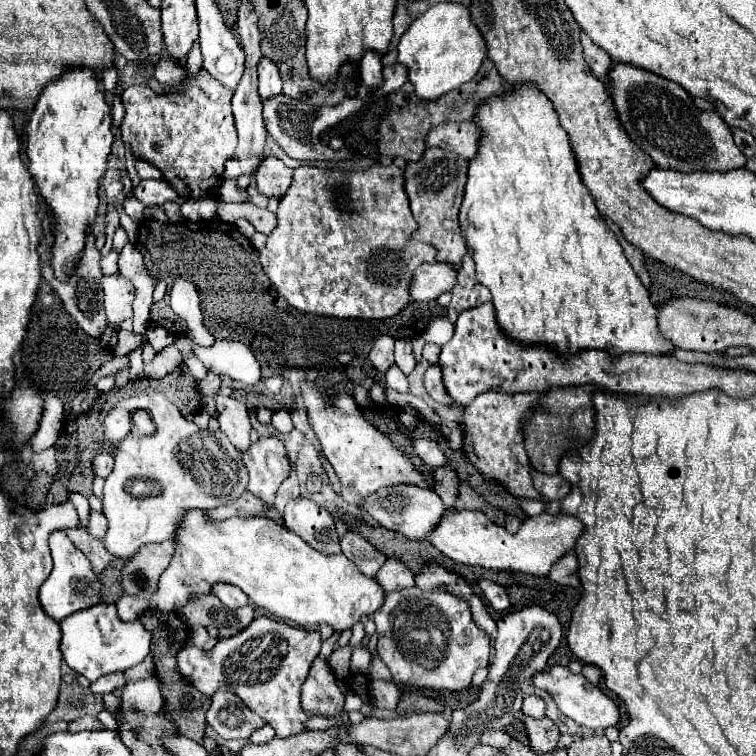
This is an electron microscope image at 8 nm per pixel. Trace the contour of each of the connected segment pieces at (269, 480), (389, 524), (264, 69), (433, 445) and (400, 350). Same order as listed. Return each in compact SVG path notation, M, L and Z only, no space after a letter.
M262 437L242 453L242 461L250 471L248 491L266 505L274 505L274 495L290 473L284 443L276 437Z
M394 485L394 487L382 487L370 497L360 501L360 507L384 529L402 533L408 539L420 541L430 535L430 531L436 527L436 523L442 519L446 507L440 501L440 497L432 489L418 489L416 485Z
M262 57L258 63L258 81L260 81L260 97L264 101L282 93L282 77L278 73L278 67L266 57Z
M416 439L416 441L412 441L412 447L414 447L414 451L418 453L418 457L428 465L428 467L442 467L442 465L446 465L446 455L444 455L444 451L438 447L438 443L436 441L432 441L432 439Z
M408 339L396 340L396 365L402 369L404 375L410 375L416 367L416 361L412 355L412 343Z

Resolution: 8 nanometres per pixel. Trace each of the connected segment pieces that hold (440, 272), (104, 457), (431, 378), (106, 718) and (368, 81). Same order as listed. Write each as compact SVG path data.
M450 263L420 265L414 273L414 283L410 287L412 301L432 301L440 293L452 291L458 283L458 269Z
M100 451L92 461L92 471L96 477L106 479L114 469L114 457L108 451Z
M438 365L428 367L428 371L424 375L424 387L434 401L438 401L440 405L446 405L446 407L454 407L454 401L450 401L446 397L446 389L442 385L442 369L438 369Z
M104 710L97 717L105 729L116 731L119 728L119 717L116 711L109 712Z
M368 51L362 59L362 67L360 67L360 75L362 75L362 85L368 87L372 93L380 89L380 85L384 83L382 77L382 63L380 63L380 55L374 51Z

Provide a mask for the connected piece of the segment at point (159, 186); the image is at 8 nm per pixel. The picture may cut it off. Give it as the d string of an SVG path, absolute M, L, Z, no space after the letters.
M142 181L140 187L136 189L136 197L144 203L144 207L154 207L154 205L164 205L166 201L174 201L178 205L186 203L188 199L178 195L170 183L166 181Z

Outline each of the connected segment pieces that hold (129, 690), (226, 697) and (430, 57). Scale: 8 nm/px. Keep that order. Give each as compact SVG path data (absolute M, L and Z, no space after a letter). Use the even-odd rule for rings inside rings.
M148 677L136 683L128 683L122 689L122 711L134 711L138 715L156 715L162 709L162 695L156 677Z
M226 689L212 695L206 721L222 739L248 739L256 729L266 725L262 717L250 711L234 693Z
M444 1L422 13L398 43L398 61L408 67L410 81L420 99L436 101L450 89L456 89L474 79L486 57L486 41L470 19L464 5Z

